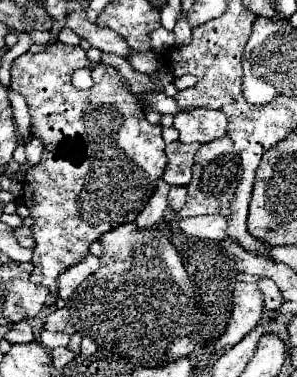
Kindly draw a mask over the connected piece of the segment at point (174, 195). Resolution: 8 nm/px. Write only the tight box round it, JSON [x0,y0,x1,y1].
[169,186,187,212]

